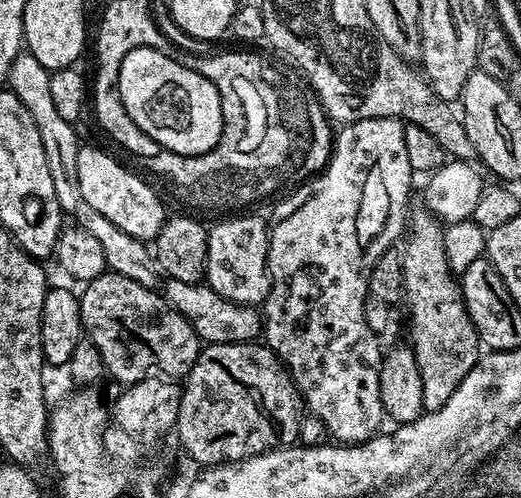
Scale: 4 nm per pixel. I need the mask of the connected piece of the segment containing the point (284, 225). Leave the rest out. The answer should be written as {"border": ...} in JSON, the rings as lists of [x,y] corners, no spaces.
{"border":[[[369,118],[352,122],[341,127],[332,142],[330,161],[324,169],[301,183],[299,190],[294,190],[283,202],[274,206],[274,211],[268,214],[268,229],[270,243],[268,244],[268,272],[270,273],[270,290],[266,293],[265,302],[261,303],[262,329],[265,345],[277,354],[285,366],[294,386],[304,403],[305,409],[313,417],[319,418],[324,424],[327,435],[338,444],[357,444],[379,433],[381,422],[384,422],[384,411],[380,400],[380,368],[384,357],[384,346],[381,346],[379,335],[368,328],[368,320],[364,320],[364,304],[370,293],[370,277],[372,268],[386,250],[395,245],[394,241],[401,239],[404,227],[408,222],[406,205],[410,202],[410,185],[416,179],[416,171],[408,164],[408,148],[404,148],[404,123],[400,118]]]}

